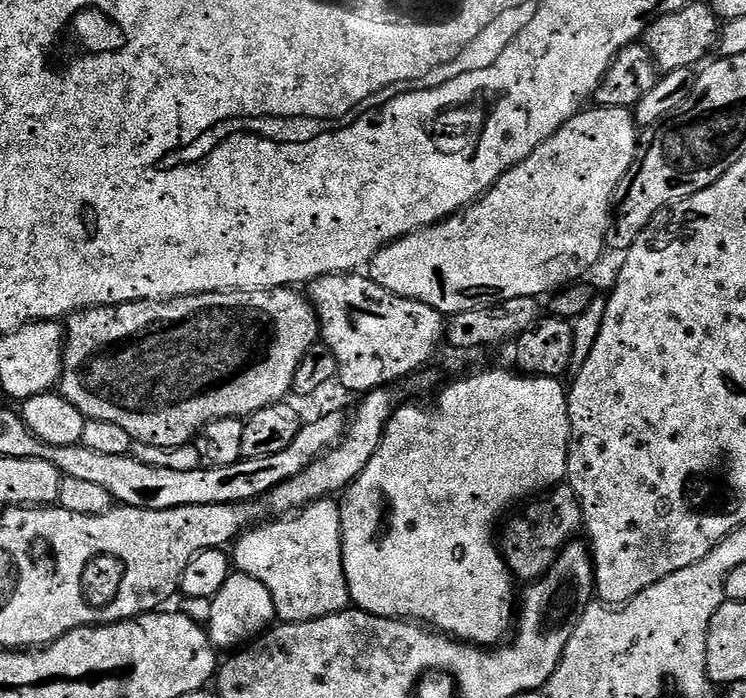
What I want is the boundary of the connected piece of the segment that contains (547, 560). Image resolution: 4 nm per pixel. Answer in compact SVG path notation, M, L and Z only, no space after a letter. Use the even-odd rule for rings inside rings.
M567 482L545 491L539 498L525 503L523 508L524 513L521 516L516 516L508 525L503 525L502 539L498 547L513 577L517 581L531 582L548 575L558 554L575 537L572 535L578 530L581 531L584 515L578 494L574 494Z

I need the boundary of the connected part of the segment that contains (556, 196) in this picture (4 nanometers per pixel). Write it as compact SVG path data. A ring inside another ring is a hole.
M585 107L577 116L567 120L551 138L542 142L530 158L502 174L496 185L476 203L430 228L421 228L393 244L387 244L367 265L367 275L390 294L407 300L420 300L448 318L466 310L523 296L544 298L544 295L547 297L577 283L587 277L584 275L606 252L616 187L624 181L637 158L641 147L639 134L635 115L629 109Z

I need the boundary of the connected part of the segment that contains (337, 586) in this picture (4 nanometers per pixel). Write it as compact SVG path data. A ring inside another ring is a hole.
M335 499L315 500L298 514L288 514L273 526L272 532L252 532L248 530L235 541L234 564L247 576L258 578L274 598L277 617L285 624L297 624L307 620L317 620L349 607L348 583L342 562L342 522L340 504Z

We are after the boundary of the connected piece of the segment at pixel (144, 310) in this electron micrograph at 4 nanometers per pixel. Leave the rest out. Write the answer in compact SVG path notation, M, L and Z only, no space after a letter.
M295 287L266 288L258 292L207 292L193 296L175 296L173 300L139 300L125 304L111 304L101 308L85 308L82 312L74 312L66 320L64 338L64 373L60 376L58 391L87 419L114 422L122 426L126 434L137 445L158 446L159 448L187 448L195 441L196 435L210 422L222 418L253 416L271 404L279 404L285 399L287 392L293 391L292 383L296 371L308 357L310 349L317 347L320 335L320 320L312 301L303 291Z

